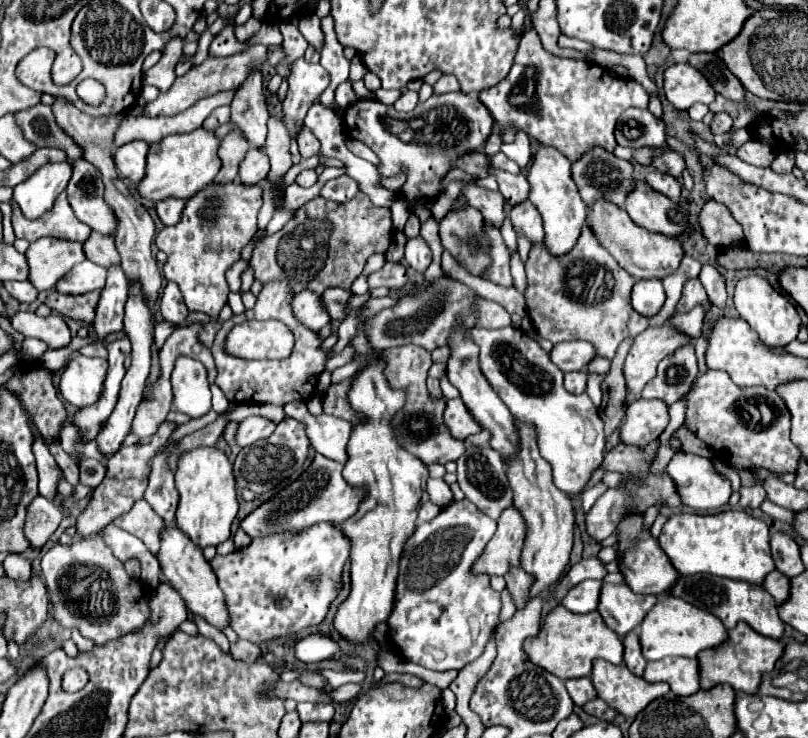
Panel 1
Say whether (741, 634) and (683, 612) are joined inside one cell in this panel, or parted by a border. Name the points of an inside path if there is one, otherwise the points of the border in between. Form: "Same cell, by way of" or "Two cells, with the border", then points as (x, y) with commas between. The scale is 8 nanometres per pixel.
Two cells, with the border (696, 658), (702, 651), (716, 648), (719, 644), (725, 642), (728, 638), (728, 631)

